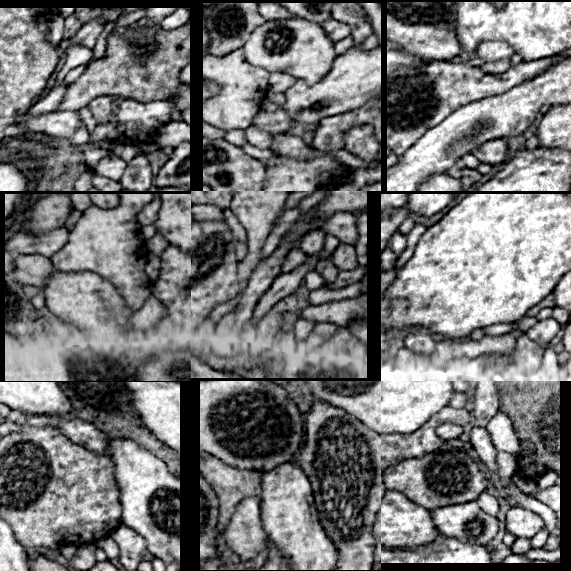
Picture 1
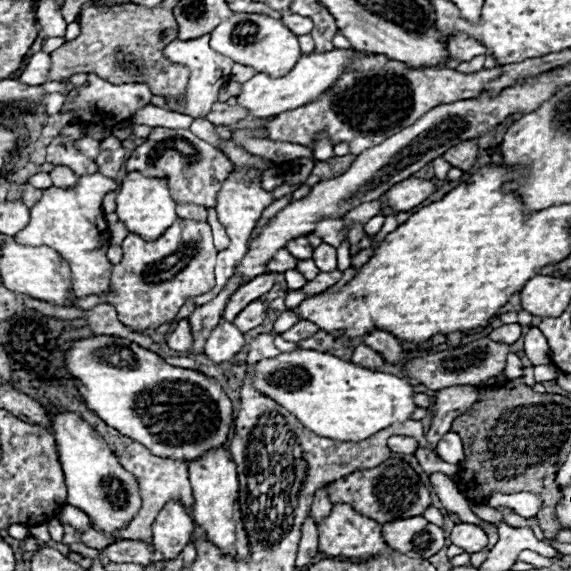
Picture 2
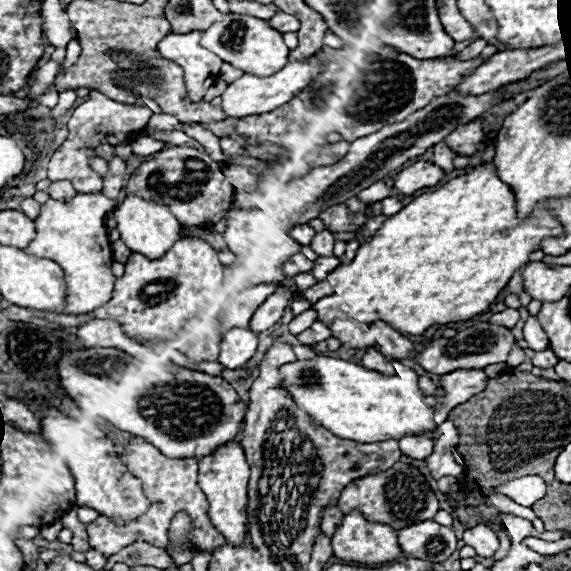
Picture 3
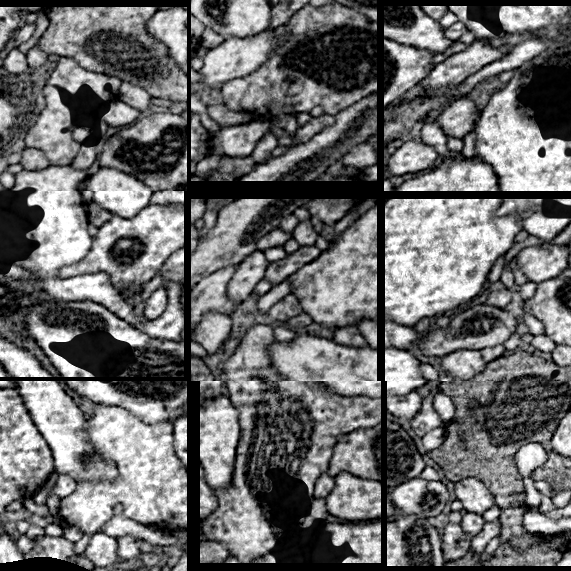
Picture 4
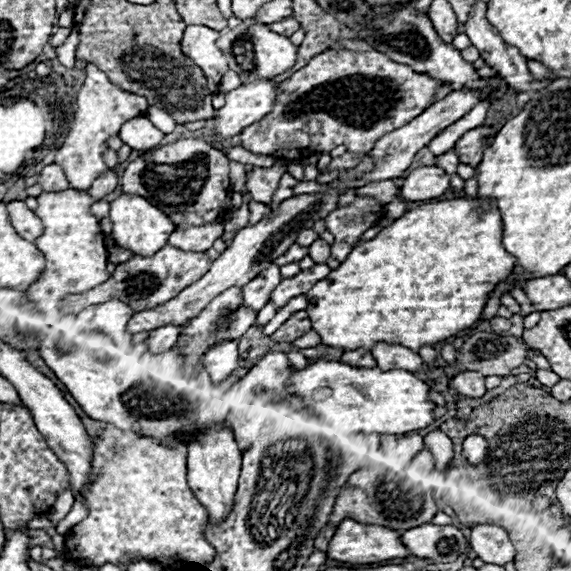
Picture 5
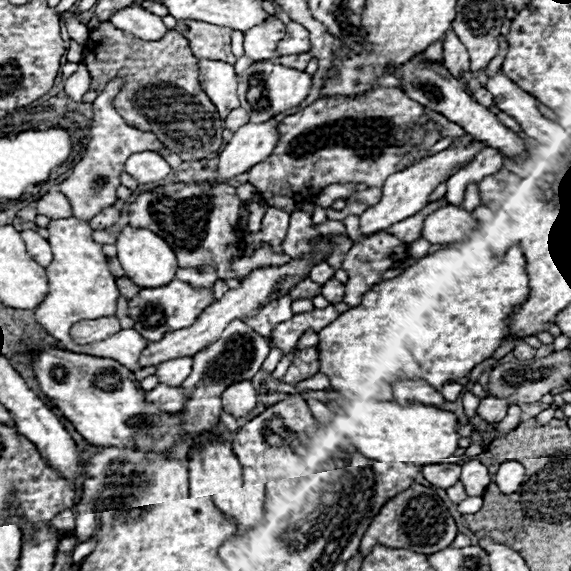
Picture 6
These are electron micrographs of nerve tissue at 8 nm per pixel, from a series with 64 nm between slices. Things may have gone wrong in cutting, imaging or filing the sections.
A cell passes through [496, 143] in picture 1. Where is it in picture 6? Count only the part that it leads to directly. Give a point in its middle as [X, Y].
[492, 191]

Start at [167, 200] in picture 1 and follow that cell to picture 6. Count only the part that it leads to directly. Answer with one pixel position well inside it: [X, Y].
[145, 258]

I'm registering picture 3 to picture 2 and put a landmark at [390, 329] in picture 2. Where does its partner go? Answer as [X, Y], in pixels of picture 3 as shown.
[388, 315]

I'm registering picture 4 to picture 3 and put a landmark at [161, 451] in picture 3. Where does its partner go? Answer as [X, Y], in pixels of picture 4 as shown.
[137, 422]

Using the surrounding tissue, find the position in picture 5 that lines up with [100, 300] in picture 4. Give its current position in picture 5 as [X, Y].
[109, 331]

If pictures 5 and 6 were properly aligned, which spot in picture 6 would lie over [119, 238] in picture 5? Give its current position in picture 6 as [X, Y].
[127, 265]

